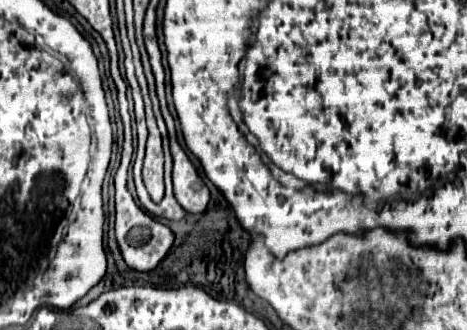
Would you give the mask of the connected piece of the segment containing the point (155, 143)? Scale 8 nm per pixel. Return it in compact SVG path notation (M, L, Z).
M147 119L147 127L149 127L149 139L143 165L143 183L151 199L159 203L163 199L163 147L155 119Z

